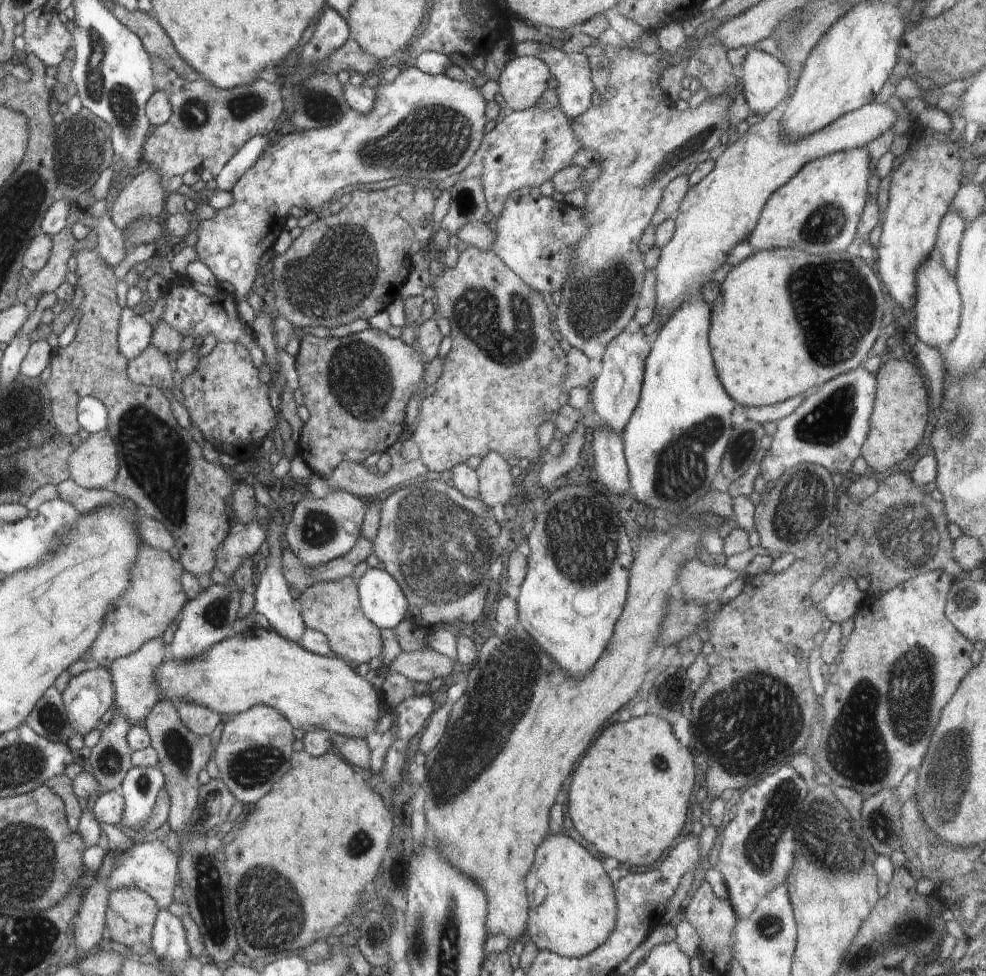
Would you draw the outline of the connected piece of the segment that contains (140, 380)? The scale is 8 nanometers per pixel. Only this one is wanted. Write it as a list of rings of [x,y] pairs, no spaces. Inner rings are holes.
[[[152,345],[140,356],[127,362],[127,376],[134,384],[156,386],[159,389],[169,388],[174,384],[169,358],[166,358],[166,354],[160,354],[160,350]]]

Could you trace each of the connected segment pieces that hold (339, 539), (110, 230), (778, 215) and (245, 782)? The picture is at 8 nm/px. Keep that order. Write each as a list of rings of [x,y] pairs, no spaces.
[[[334,490],[324,498],[306,498],[294,507],[284,536],[284,547],[290,548],[306,566],[324,566],[348,554],[363,532],[367,506],[358,496],[346,490]]]
[[[108,213],[97,219],[97,223],[92,226],[98,234],[96,250],[99,252],[103,262],[114,269],[125,260],[129,250],[124,246],[122,231],[112,224]]]
[[[867,146],[808,162],[792,180],[768,198],[748,242],[755,252],[795,249],[807,254],[841,252],[854,242],[869,198],[872,158]]]
[[[266,704],[252,706],[251,710],[234,716],[222,730],[222,737],[213,753],[219,767],[219,779],[238,801],[254,804],[290,770],[290,744],[294,744],[290,720]]]

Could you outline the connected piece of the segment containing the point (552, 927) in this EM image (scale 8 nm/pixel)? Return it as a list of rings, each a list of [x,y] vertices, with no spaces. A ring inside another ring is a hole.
[[[550,836],[538,850],[526,878],[528,919],[525,933],[539,950],[581,958],[602,946],[616,928],[616,898],[603,863],[568,836]]]

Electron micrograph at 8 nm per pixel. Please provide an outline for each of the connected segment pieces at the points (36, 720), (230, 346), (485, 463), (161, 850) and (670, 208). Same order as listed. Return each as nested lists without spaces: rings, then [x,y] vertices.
[[[54,685],[48,688],[46,694],[36,702],[34,709],[26,718],[25,724],[30,726],[36,734],[54,744],[66,746],[74,735],[63,698]]]
[[[219,342],[214,350],[199,360],[197,368],[188,376],[179,397],[194,426],[206,442],[219,453],[230,454],[243,464],[256,454],[262,438],[276,426],[276,414],[268,402],[268,386],[258,388],[258,368],[252,362],[248,348],[240,342]]]
[[[490,452],[482,458],[480,466],[476,469],[478,486],[480,486],[479,499],[488,508],[501,504],[508,505],[513,499],[516,479],[511,474],[509,464],[496,452]]]
[[[152,837],[145,842],[135,843],[132,848],[120,854],[120,862],[116,862],[112,874],[106,878],[110,892],[114,892],[116,888],[138,888],[146,892],[159,908],[169,908],[173,901],[179,866],[176,855],[166,842]]]
[[[688,173],[682,174],[674,178],[672,182],[666,186],[666,190],[664,190],[664,194],[662,194],[661,202],[658,204],[656,213],[651,221],[651,224],[655,227],[660,226],[662,222],[666,222],[666,220],[670,220],[670,218],[676,220],[679,214],[680,204],[691,187],[688,178]]]

